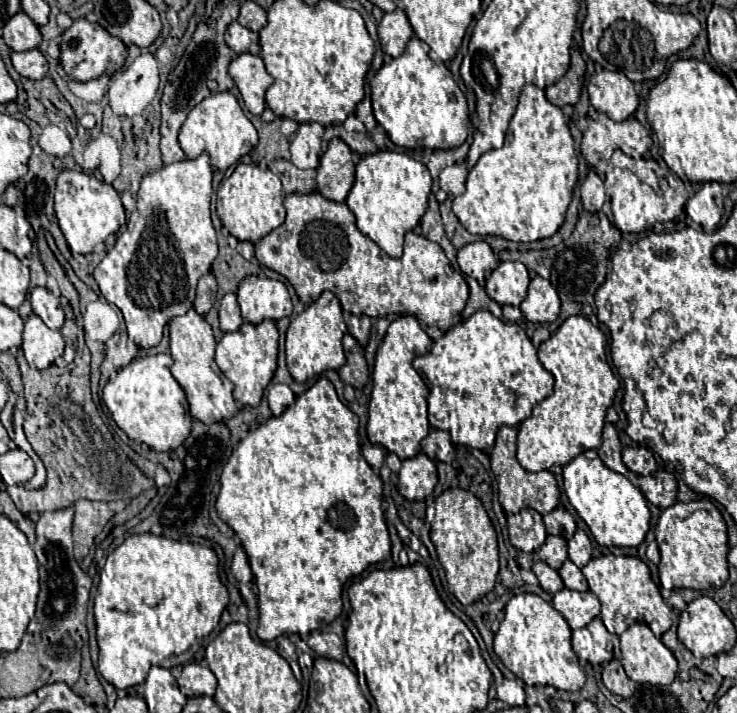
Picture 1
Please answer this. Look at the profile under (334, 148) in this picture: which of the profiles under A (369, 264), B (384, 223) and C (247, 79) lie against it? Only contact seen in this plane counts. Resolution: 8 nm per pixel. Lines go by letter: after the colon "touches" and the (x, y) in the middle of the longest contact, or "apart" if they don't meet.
A: touches (328, 199)
B: touches (352, 184)
C: apart

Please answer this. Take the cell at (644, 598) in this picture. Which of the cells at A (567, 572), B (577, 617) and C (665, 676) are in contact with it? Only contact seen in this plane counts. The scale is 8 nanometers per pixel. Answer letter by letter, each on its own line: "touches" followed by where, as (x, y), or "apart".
A: touches (585, 578)
B: touches (598, 600)
C: touches (646, 625)

